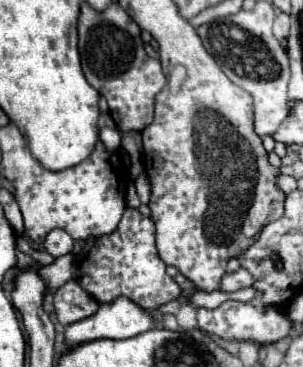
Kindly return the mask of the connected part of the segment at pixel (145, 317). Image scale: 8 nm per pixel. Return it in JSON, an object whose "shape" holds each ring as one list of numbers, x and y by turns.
{"shape":[[122,296,110,304,102,304,96,314,66,326,64,338,66,346,72,348,100,338,112,338,112,340,132,338,150,328,154,328,152,314,144,312,132,300]]}

